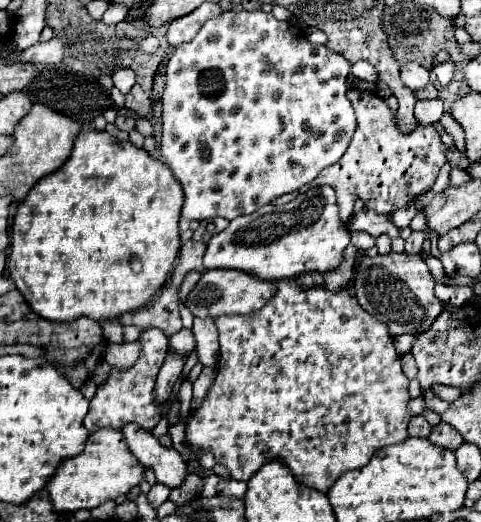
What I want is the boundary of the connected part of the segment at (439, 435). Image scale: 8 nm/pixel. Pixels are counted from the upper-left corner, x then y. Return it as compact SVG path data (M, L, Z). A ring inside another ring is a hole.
M440 423L436 427L432 427L432 433L428 437L434 445L440 445L440 447L446 447L446 449L452 449L456 451L456 447L460 447L460 443L464 441L462 435L448 423Z

